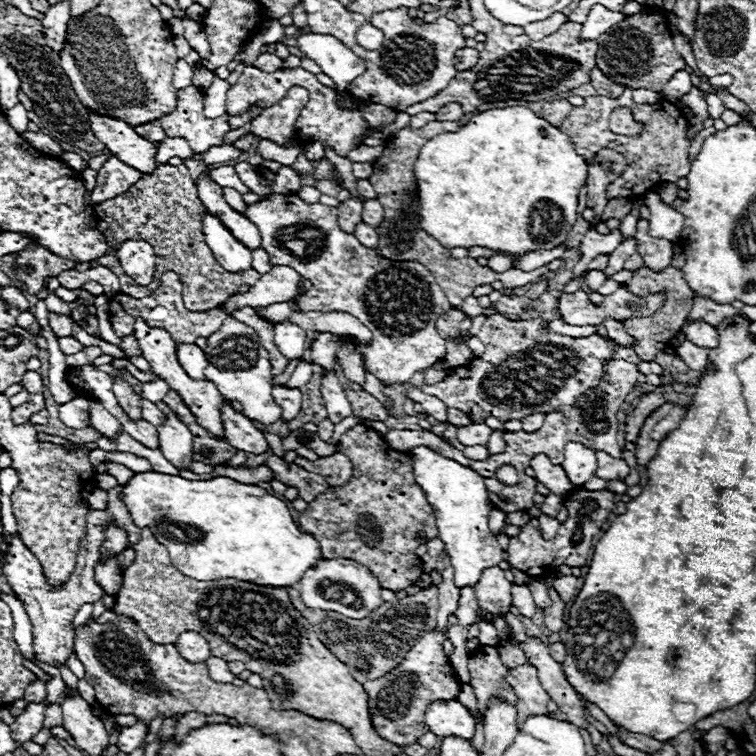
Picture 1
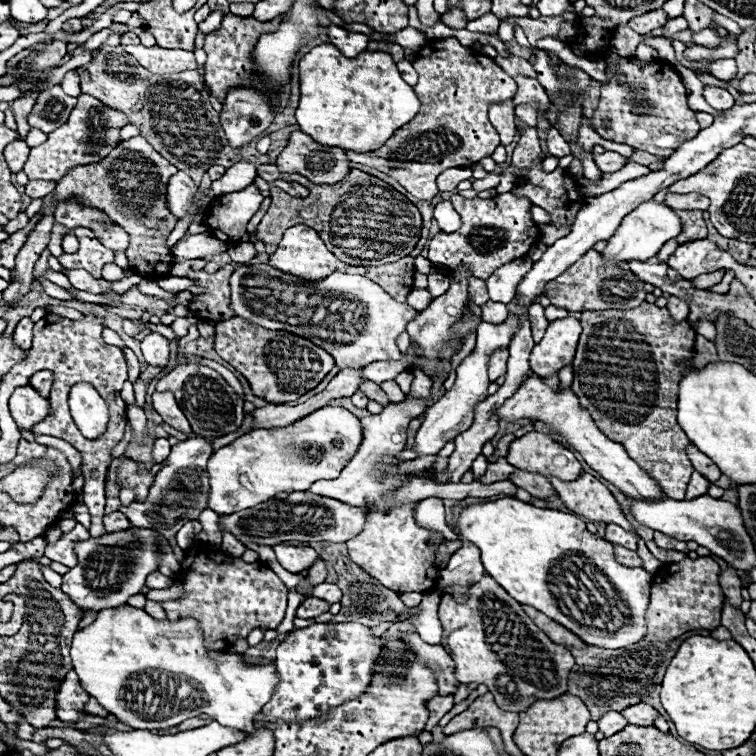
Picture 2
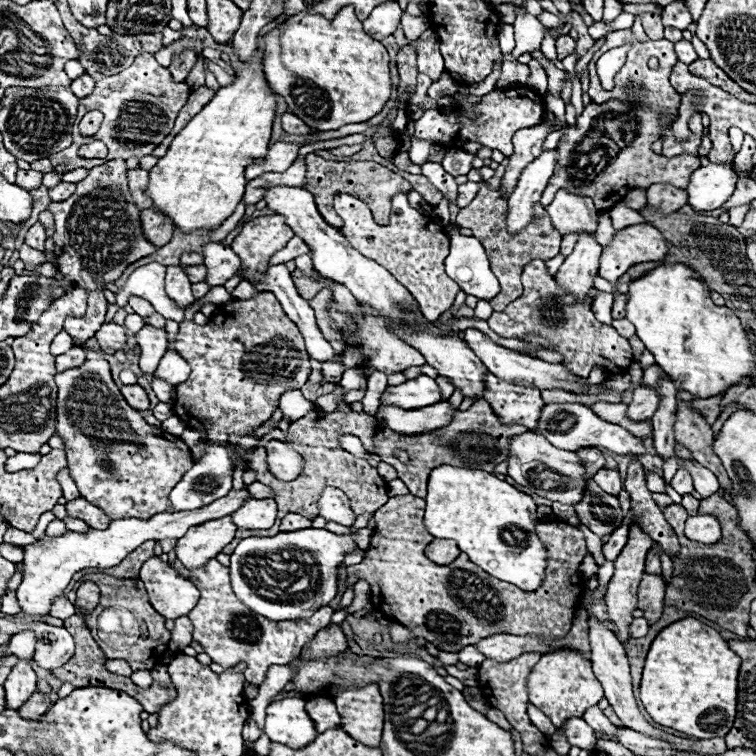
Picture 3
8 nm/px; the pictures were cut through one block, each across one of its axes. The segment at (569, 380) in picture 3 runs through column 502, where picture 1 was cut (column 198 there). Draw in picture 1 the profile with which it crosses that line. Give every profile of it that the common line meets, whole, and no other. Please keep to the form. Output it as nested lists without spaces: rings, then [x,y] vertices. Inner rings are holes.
[[[182,344],[178,346],[178,356],[180,356],[180,366],[188,372],[188,376],[196,380],[206,380],[204,370],[208,366],[208,360],[202,348],[198,348],[196,344]]]

